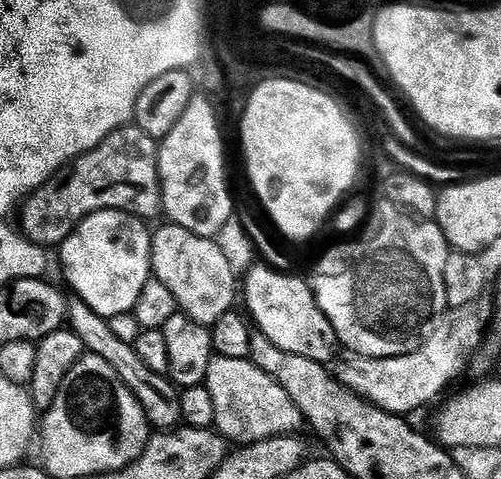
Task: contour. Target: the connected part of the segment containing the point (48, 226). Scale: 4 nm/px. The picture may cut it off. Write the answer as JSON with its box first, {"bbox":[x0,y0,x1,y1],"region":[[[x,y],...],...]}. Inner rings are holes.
{"bbox":[21,124,163,247],"region":[[[138,124],[122,125],[110,133],[96,149],[83,153],[64,165],[22,202],[21,232],[34,245],[59,247],[85,218],[97,211],[116,209],[131,213],[134,217],[142,217],[148,223],[154,222],[154,217],[163,213],[159,146],[160,142],[139,128]],[[139,171],[143,171],[143,177],[137,177]]]}

